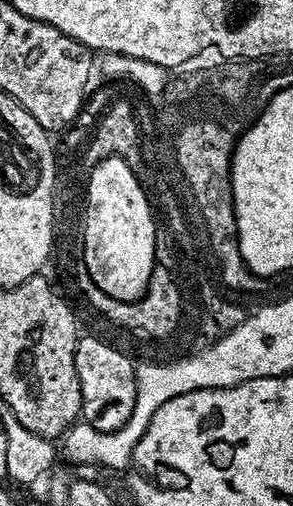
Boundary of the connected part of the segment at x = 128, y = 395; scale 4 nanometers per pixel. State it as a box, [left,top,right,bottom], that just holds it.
[74,334,136,432]

